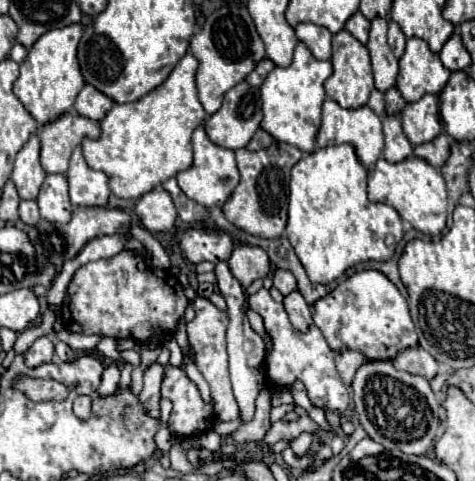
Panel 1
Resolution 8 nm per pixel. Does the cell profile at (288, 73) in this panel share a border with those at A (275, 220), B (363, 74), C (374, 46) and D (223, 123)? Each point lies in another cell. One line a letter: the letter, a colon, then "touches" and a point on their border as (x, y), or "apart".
A: touches (290, 144)
B: touches (328, 78)
C: apart
D: touches (261, 107)

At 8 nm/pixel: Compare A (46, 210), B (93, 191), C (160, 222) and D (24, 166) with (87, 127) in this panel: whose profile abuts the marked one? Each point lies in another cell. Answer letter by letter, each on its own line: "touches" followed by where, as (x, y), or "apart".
A: touches (56, 173)
B: touches (70, 158)
C: apart
D: touches (39, 154)

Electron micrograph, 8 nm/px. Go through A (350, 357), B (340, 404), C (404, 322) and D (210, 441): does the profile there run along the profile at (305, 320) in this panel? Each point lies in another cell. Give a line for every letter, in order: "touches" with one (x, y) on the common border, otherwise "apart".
A: apart
B: touches (291, 321)
C: touches (311, 315)
D: apart

